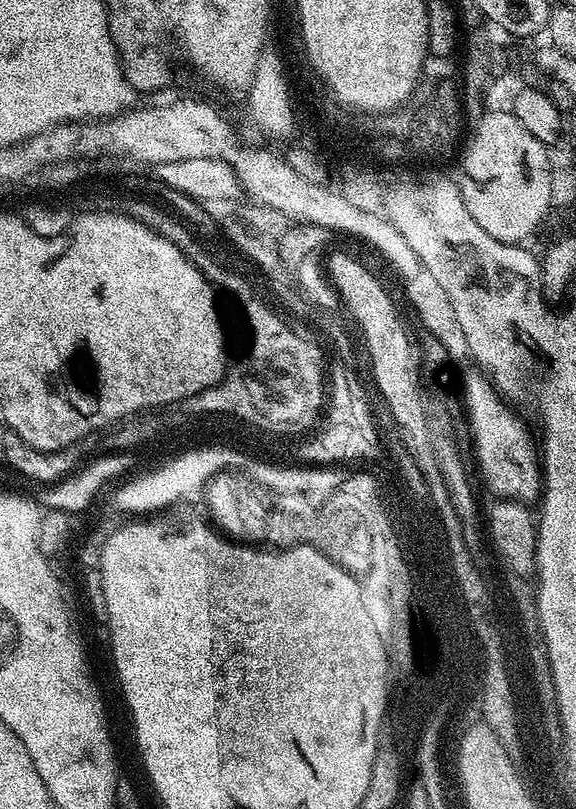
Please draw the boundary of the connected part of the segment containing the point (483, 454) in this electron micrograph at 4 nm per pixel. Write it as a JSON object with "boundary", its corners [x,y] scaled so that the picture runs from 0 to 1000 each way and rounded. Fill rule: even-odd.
{"boundary":[[[825,464],[807,467],[802,493],[813,504],[809,515],[818,530],[818,553],[823,555],[832,587],[837,593],[840,587],[856,614],[905,621],[929,619],[941,608],[941,569],[934,562],[925,530],[922,534],[910,525],[908,517],[889,509],[896,508],[891,501],[863,485],[849,466]]]}

